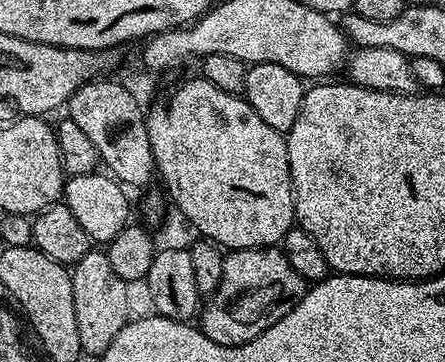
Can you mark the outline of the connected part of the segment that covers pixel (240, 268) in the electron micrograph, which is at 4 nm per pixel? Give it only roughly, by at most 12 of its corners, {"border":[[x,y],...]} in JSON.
{"border":[[283,249],[225,253],[198,325],[237,346],[278,324],[309,282]]}

